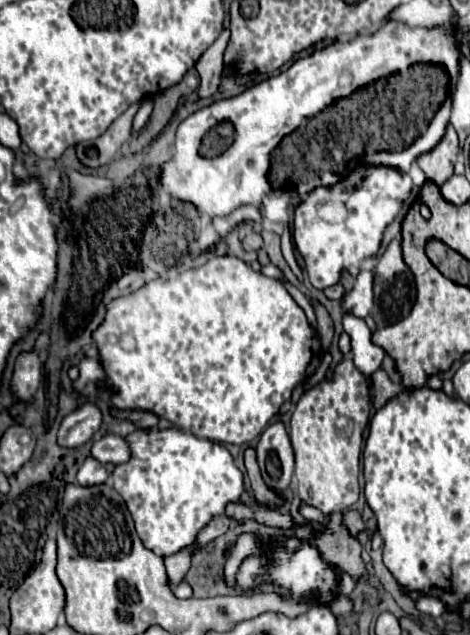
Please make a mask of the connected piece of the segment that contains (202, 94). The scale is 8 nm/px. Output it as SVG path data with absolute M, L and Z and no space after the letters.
M228 29L220 33L220 37L202 53L202 57L196 63L196 71L200 75L200 85L198 85L198 97L208 99L218 91L222 71L224 71L224 49L228 43Z

